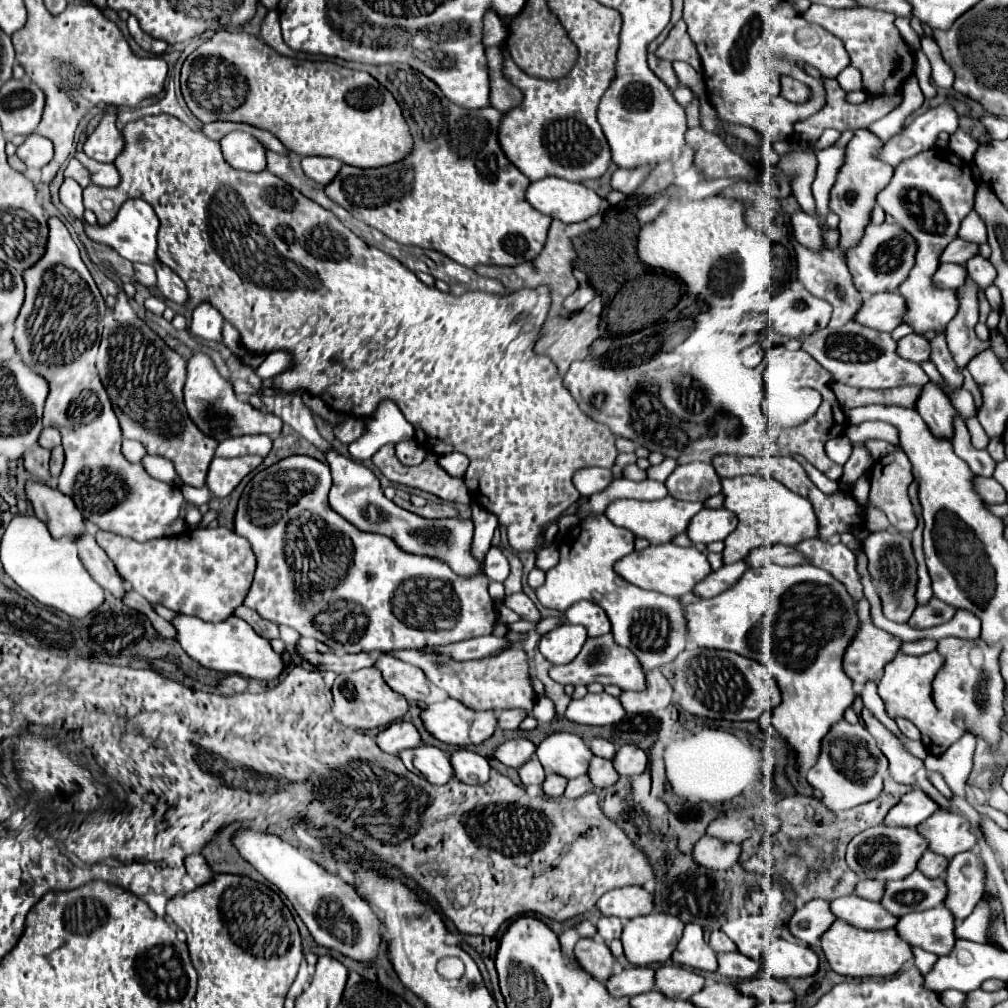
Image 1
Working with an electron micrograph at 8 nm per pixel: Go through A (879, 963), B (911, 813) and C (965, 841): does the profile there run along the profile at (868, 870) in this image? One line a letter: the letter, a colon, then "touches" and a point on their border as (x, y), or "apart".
A: apart
B: touches (898, 826)
C: touches (922, 838)

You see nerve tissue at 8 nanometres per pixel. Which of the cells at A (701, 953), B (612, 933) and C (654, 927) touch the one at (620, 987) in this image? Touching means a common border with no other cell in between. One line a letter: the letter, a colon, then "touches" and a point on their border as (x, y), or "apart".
A: apart
B: apart
C: touches (643, 965)

